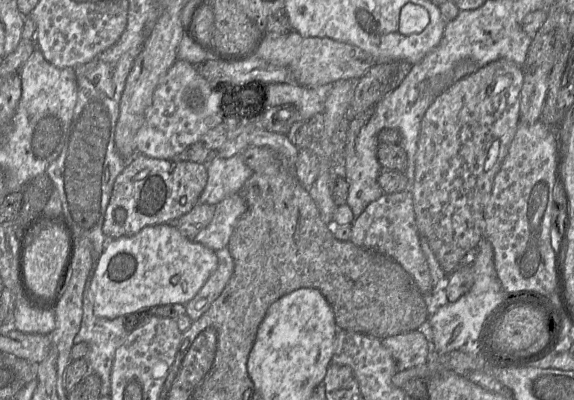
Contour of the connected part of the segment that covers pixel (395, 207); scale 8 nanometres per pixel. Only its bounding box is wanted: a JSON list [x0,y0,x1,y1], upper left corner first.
[350,190,432,295]

